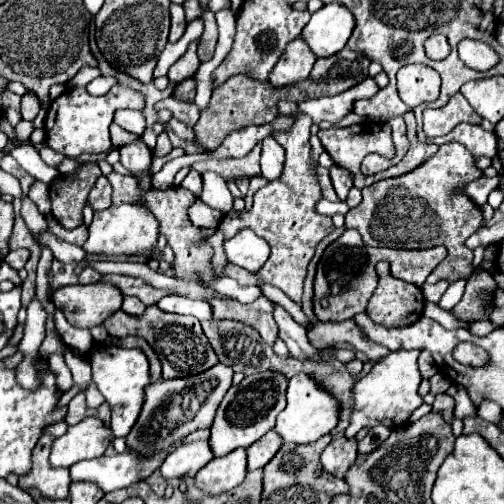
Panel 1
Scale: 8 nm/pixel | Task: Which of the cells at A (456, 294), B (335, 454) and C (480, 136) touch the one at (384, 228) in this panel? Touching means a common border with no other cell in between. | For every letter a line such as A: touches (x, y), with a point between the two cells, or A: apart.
A: touches (458, 278)
B: apart
C: touches (462, 144)

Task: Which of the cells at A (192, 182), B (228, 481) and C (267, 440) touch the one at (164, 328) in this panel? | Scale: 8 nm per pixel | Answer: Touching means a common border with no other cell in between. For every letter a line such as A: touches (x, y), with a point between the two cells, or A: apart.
A: apart
B: apart
C: apart

